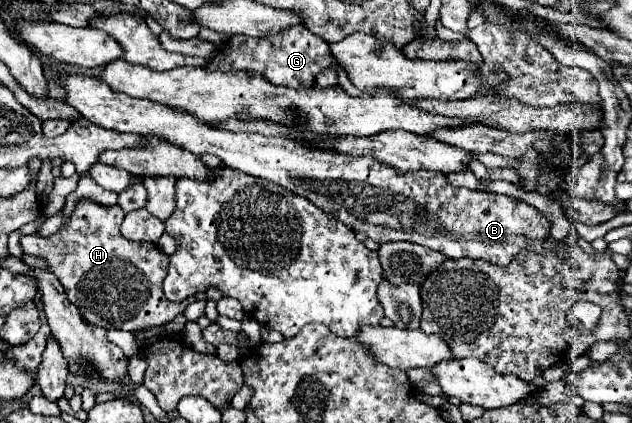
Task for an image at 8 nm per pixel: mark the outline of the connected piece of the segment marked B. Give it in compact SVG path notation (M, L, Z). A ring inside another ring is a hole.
M64 74L54 82L66 90L64 102L74 106L92 124L120 132L158 134L174 146L182 146L198 156L206 152L216 154L228 168L270 180L298 196L308 198L312 204L334 214L334 218L356 234L372 238L378 244L408 240L430 246L448 258L468 256L506 266L528 242L546 238L552 228L552 222L524 200L456 188L442 172L426 168L398 172L368 156L352 158L326 150L314 150L284 136L266 138L260 134L232 134L228 130L208 128L202 120L188 116L182 110L170 110L158 102L116 94L98 78L84 74Z

